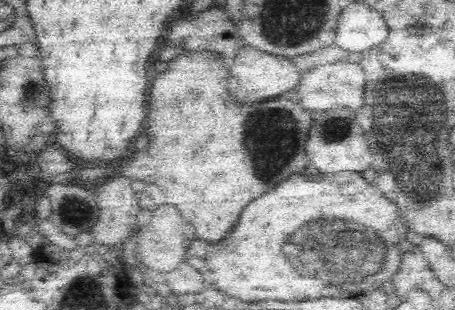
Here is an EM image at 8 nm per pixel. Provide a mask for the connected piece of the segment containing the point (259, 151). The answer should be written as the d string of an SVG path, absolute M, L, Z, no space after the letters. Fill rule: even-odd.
M193 52L171 60L167 73L161 73L149 91L149 151L134 150L120 166L118 174L131 181L139 179L159 185L167 203L171 201L181 211L183 219L193 225L195 237L207 245L225 241L235 229L241 211L253 199L271 191L291 175L303 173L309 165L307 141L313 127L311 113L305 111L301 103L289 99L271 99L267 105L264 105L266 101L246 103L242 109L237 109L227 95L228 75L221 61L215 60L211 54Z

